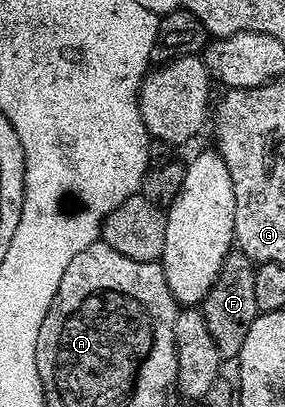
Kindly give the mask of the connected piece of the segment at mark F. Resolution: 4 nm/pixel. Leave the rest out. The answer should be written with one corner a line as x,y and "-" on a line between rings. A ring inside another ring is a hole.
231,252
220,268
208,296
200,304
208,332
212,332
212,340
216,340
216,348
223,360
237,359
240,348
244,348
248,328
252,328
252,320
259,316
255,299
255,269
255,263
251,262
248,255

